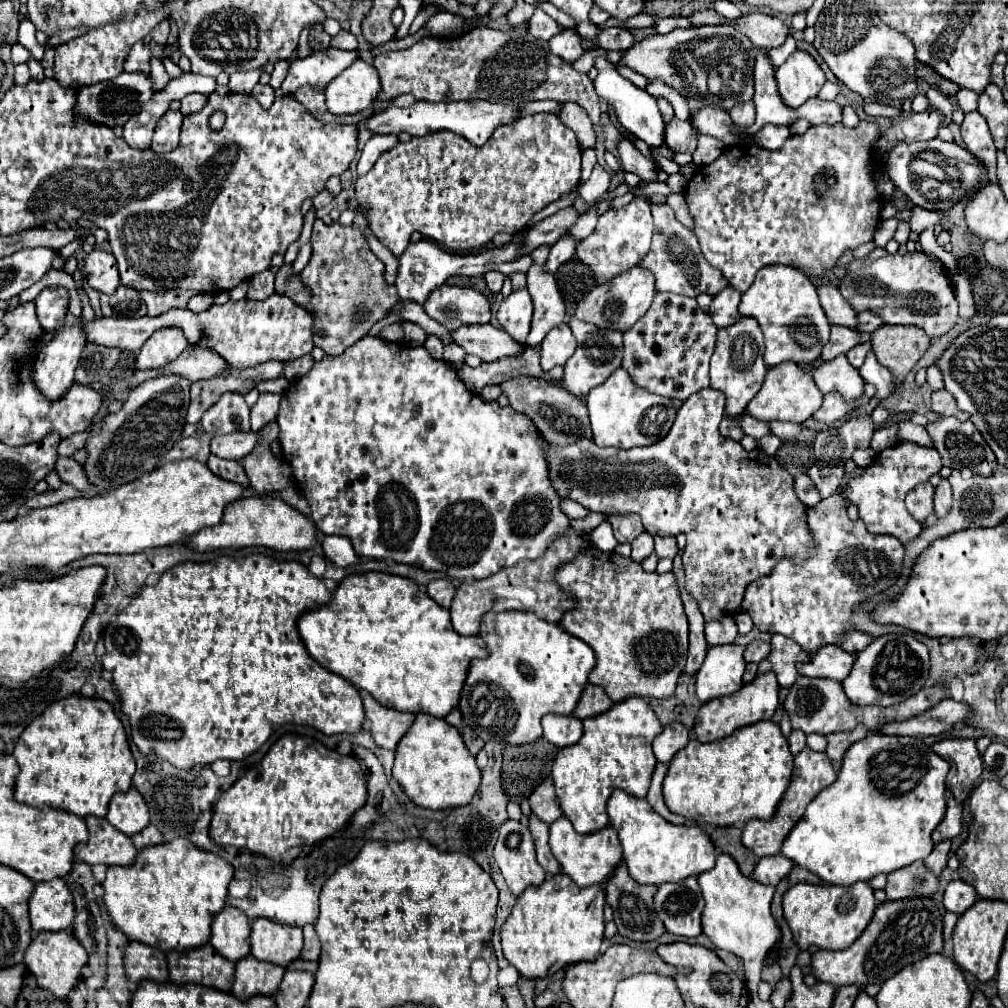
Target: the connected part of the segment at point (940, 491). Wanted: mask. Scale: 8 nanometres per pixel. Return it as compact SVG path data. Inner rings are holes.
M942 479L942 483L936 487L936 495L934 495L934 513L936 517L944 517L952 507L952 489L950 483L946 479Z

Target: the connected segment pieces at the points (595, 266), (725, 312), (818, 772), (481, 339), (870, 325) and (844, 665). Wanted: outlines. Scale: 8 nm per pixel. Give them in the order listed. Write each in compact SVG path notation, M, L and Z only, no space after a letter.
M634 197L634 201L620 209L608 209L596 225L596 231L586 237L578 249L576 255L582 263L586 263L598 281L598 285L606 283L620 271L626 271L628 267L634 267L650 249L652 239L652 215L650 215L650 201L642 197Z
M734 287L722 289L712 305L710 305L710 317L718 329L734 325L738 321L738 305L740 305L740 293Z
M806 747L806 749L794 759L792 783L790 783L786 795L782 797L774 819L770 819L770 821L758 821L758 819L748 821L746 827L744 827L742 843L744 843L750 851L754 851L756 857L768 857L768 855L780 853L784 839L788 837L788 833L792 831L792 827L802 819L802 815L804 815L804 811L806 811L806 805L808 805L824 787L832 785L834 781L836 781L836 771L834 771L828 755L826 755L826 753L816 753L816 751L812 751L810 747Z
M492 325L460 327L450 335L466 353L478 355L482 361L496 361L510 355L520 355L524 347L522 343L514 343L514 339L506 335L506 331Z
M868 311L858 313L858 329L860 329L862 333L872 333L872 331L876 331L876 329L882 327L882 325L884 325L884 323L882 323L882 319L880 319L878 315L868 313Z
M830 645L830 647L820 647L808 663L800 665L800 675L824 677L842 683L846 675L850 675L852 665L854 665L854 657L850 653L842 651L838 645Z

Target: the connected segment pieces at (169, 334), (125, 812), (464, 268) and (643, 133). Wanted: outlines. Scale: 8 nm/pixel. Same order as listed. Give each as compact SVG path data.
M180 327L158 329L142 345L138 359L136 359L136 369L164 367L166 363L174 361L186 347L188 347L188 341Z
M132 787L126 793L116 793L110 799L110 809L106 819L122 833L134 835L148 827L148 807L142 795Z
M520 233L520 235L514 235L514 241L510 245L506 245L504 249L496 249L496 247L486 247L482 251L474 251L474 253L448 253L444 249L440 249L436 243L432 241L418 241L418 243L412 243L408 245L406 253L398 259L400 261L400 271L398 271L398 281L396 281L396 287L398 287L398 293L404 301L414 301L414 303L420 303L424 305L424 301L428 299L428 295L440 287L448 277L452 275L466 275L466 277L476 277L476 275L482 275L486 265L496 261L496 263L510 263L518 257L518 249L520 249L520 241L522 237L526 235Z
M590 49L590 53L596 55L596 69L598 69L598 77L594 79L594 87L600 99L604 99L606 103L612 103L618 115L618 121L638 139L642 139L648 147L662 147L662 131L664 131L664 121L662 115L658 111L656 99L652 95L648 95L644 89L638 89L636 85L632 85L628 79L624 79L622 75L618 75L616 67L606 59L606 51L604 49Z

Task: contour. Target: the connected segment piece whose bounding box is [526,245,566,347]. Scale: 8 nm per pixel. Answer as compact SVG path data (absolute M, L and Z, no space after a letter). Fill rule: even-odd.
M542 245L536 251L532 251L534 263L528 271L528 291L534 299L534 317L532 317L532 329L530 335L526 339L526 345L530 347L538 347L542 343L542 339L546 337L546 333L564 321L566 309L564 309L564 301L558 293L556 281L550 273L544 271L544 263L546 263L546 255L548 255L550 247Z

